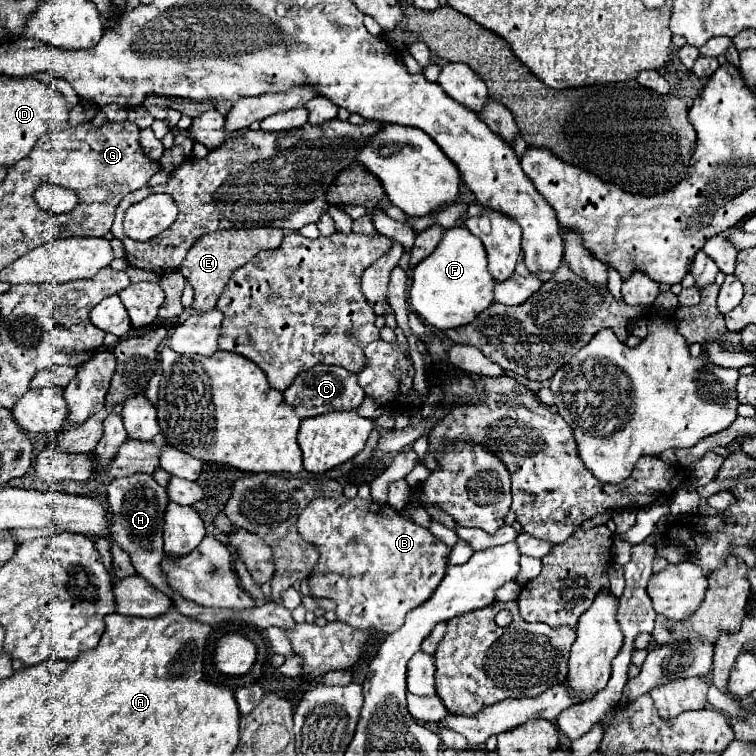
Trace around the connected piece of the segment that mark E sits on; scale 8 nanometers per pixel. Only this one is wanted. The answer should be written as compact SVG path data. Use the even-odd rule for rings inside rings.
M252 227L252 229L230 229L230 231L216 231L202 235L192 249L188 251L184 263L180 265L182 275L188 279L188 283L194 289L194 303L192 307L196 311L212 311L216 307L216 301L228 283L230 275L242 267L248 259L252 259L256 253L266 249L280 247L284 239L284 231L276 227Z

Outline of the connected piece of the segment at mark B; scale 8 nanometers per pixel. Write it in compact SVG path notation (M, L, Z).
M318 497L298 517L298 533L306 541L314 543L320 551L320 561L312 569L310 593L314 597L332 599L336 603L338 621L344 621L350 627L376 629L382 633L392 633L400 629L406 613L430 599L430 595L446 575L450 549L440 543L428 529L396 513L398 511L394 511L389 504L376 503L371 498Z

